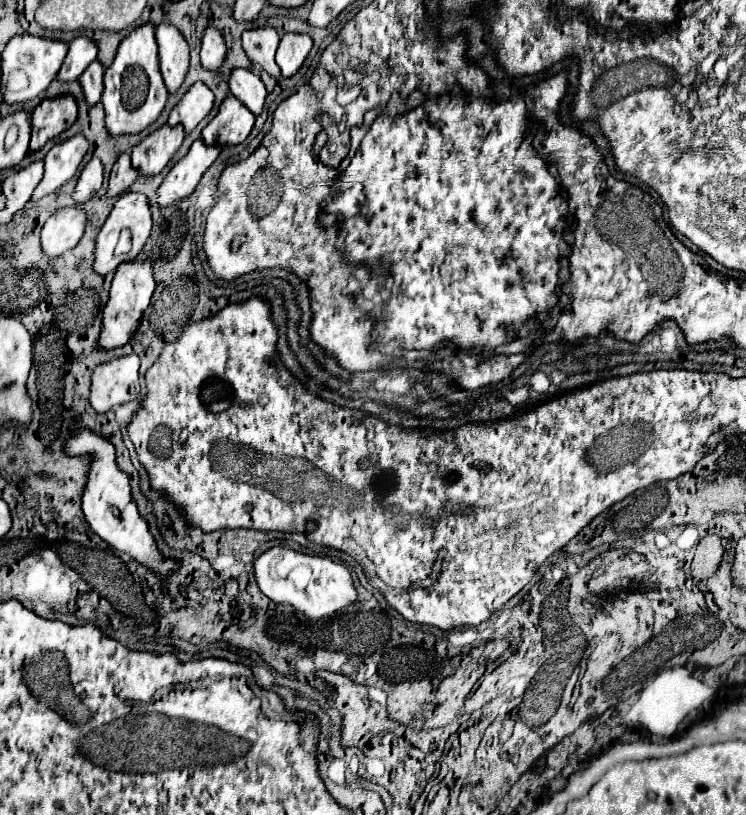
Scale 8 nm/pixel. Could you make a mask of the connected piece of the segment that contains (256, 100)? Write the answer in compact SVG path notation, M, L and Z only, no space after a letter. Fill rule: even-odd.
M236 69L230 75L230 91L236 99L240 99L254 115L260 115L266 101L266 87L260 79L260 75L248 71L248 69Z

